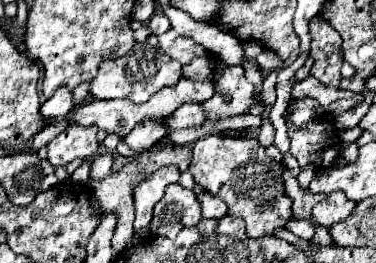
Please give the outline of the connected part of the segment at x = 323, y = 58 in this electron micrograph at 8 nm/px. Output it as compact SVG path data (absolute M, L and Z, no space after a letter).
M323 17L315 19L317 23L309 23L309 33L311 33L309 57L313 59L311 75L321 83L325 83L327 87L337 89L343 65L341 37Z

